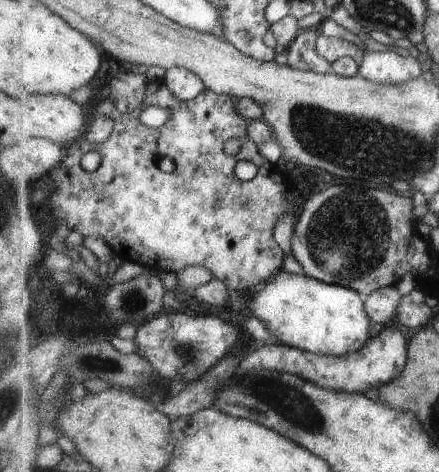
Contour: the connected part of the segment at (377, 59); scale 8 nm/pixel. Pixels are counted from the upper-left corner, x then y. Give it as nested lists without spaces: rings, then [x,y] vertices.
[[[389,50],[368,52],[361,61],[359,76],[379,84],[399,85],[420,78],[423,74],[421,60]]]

